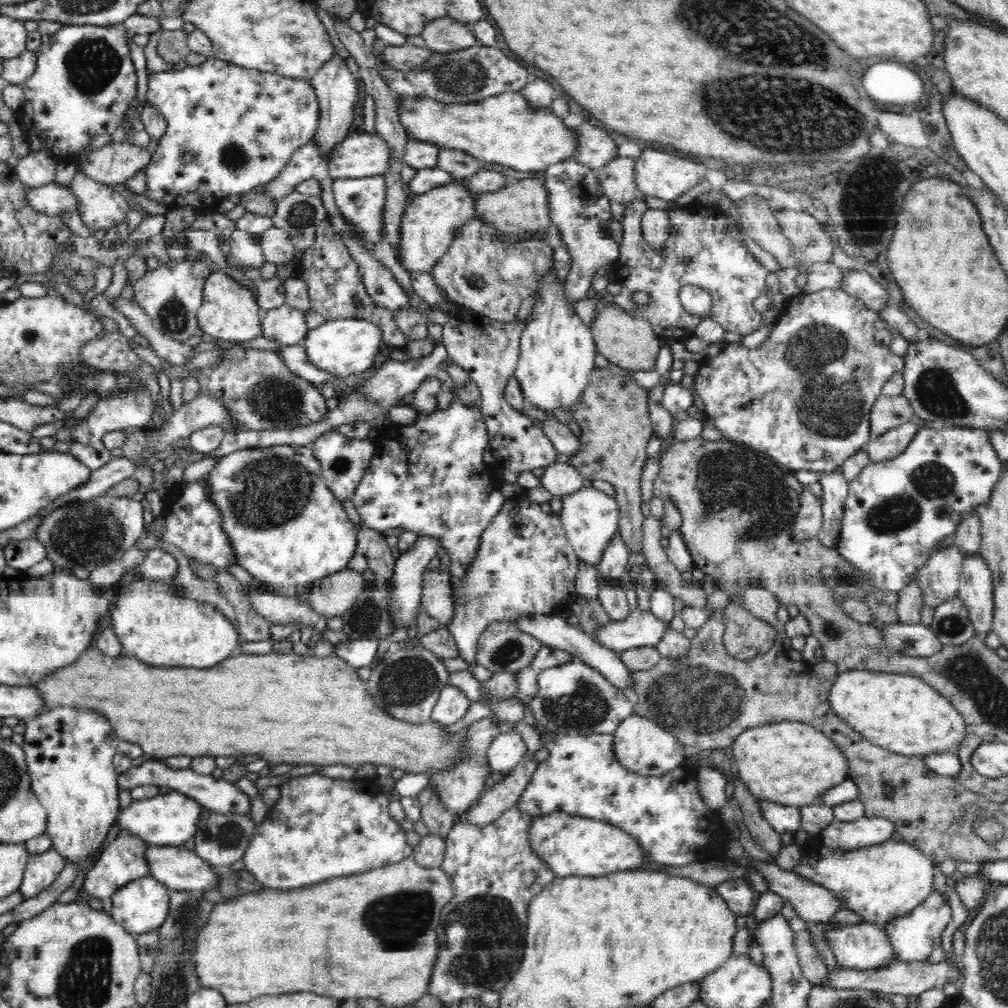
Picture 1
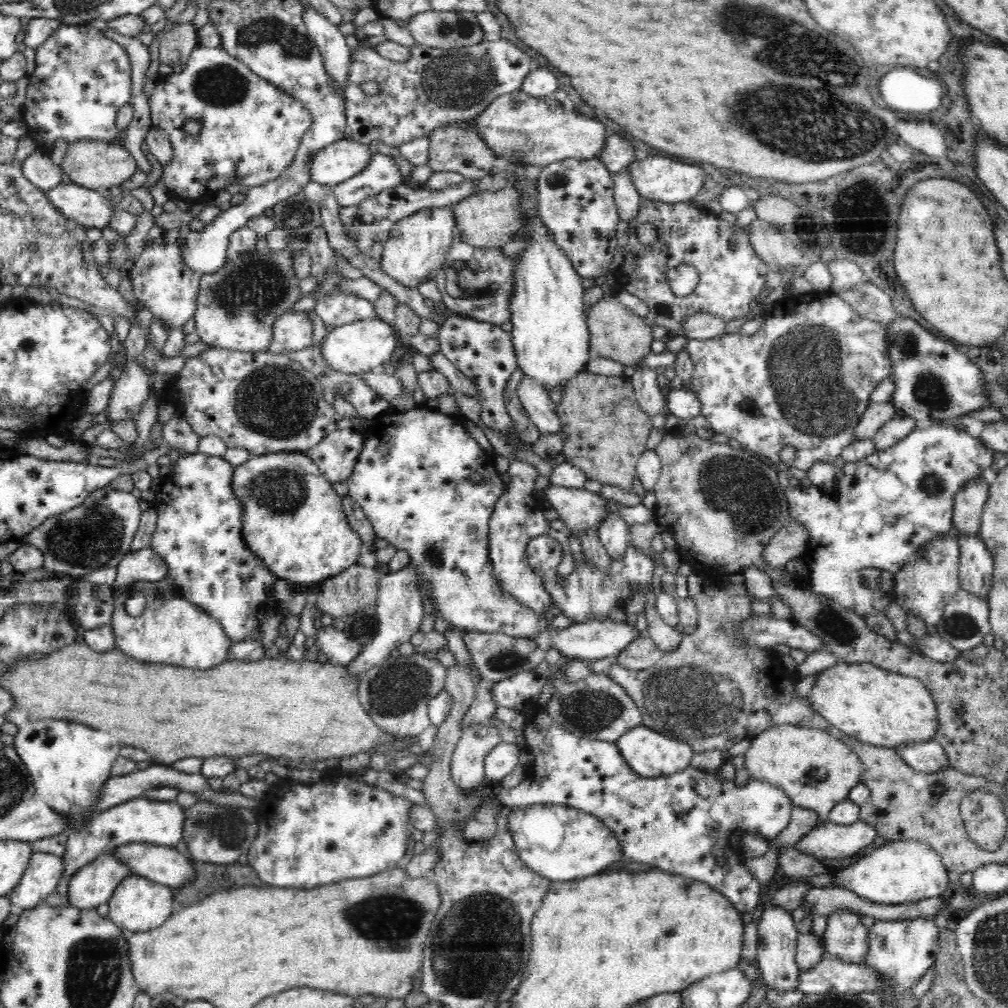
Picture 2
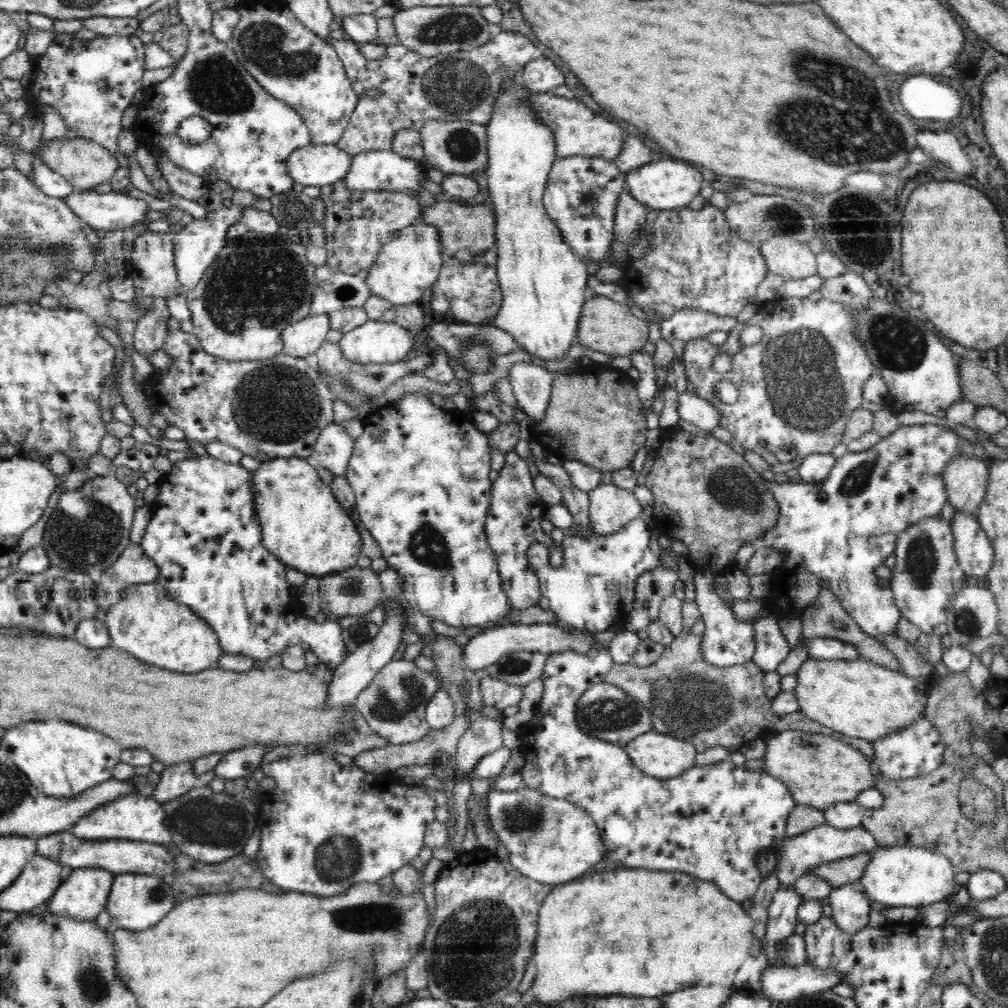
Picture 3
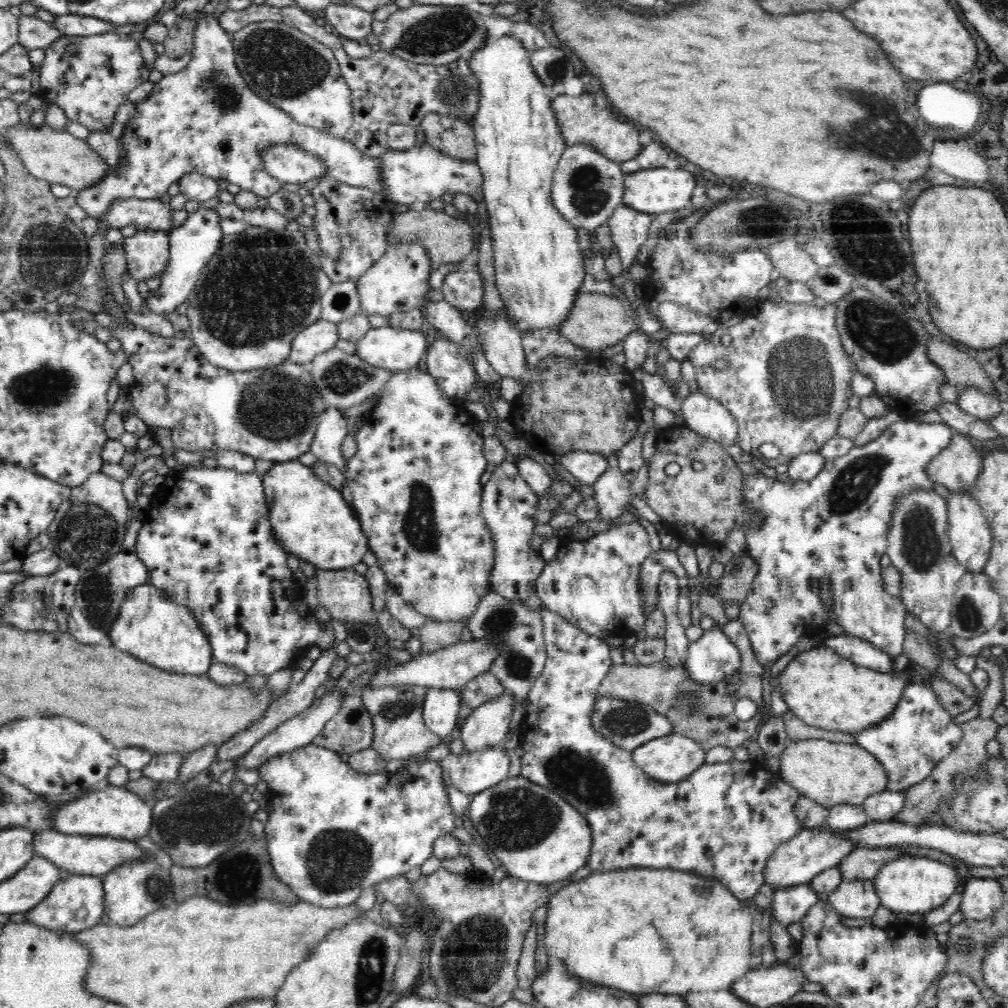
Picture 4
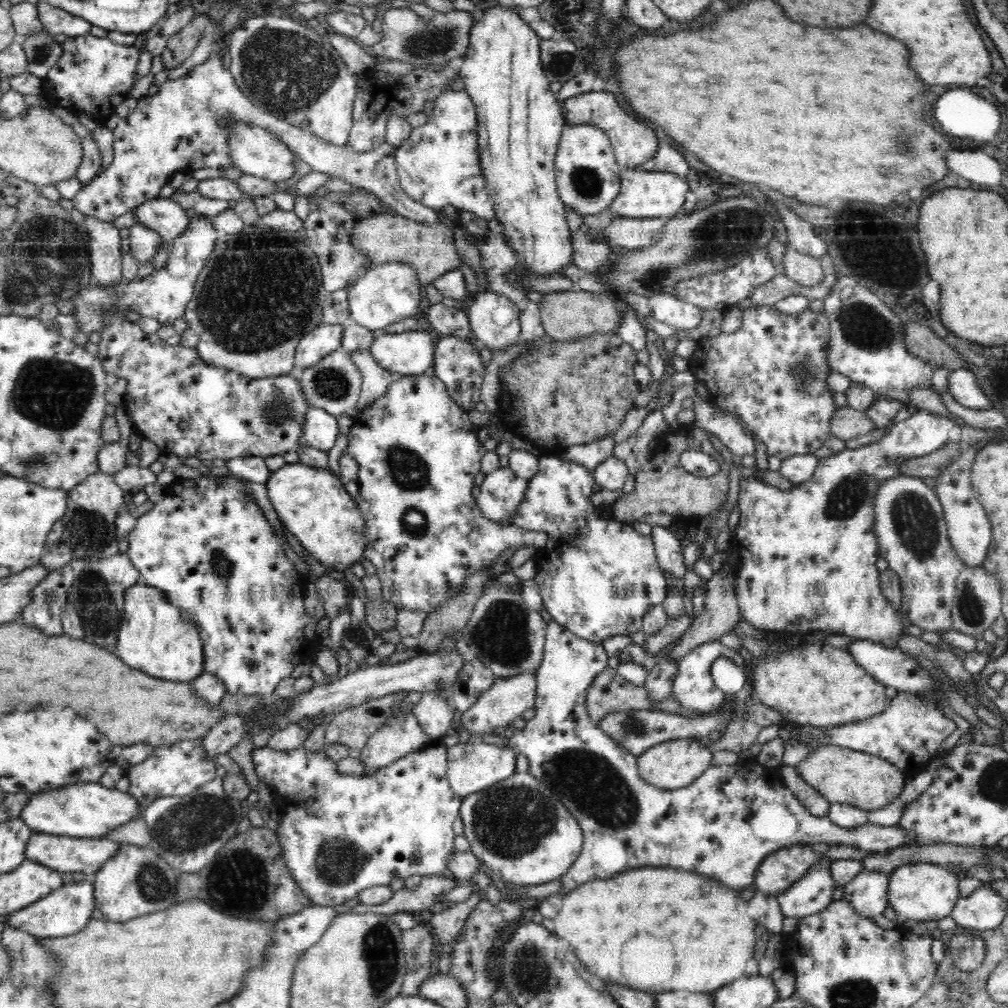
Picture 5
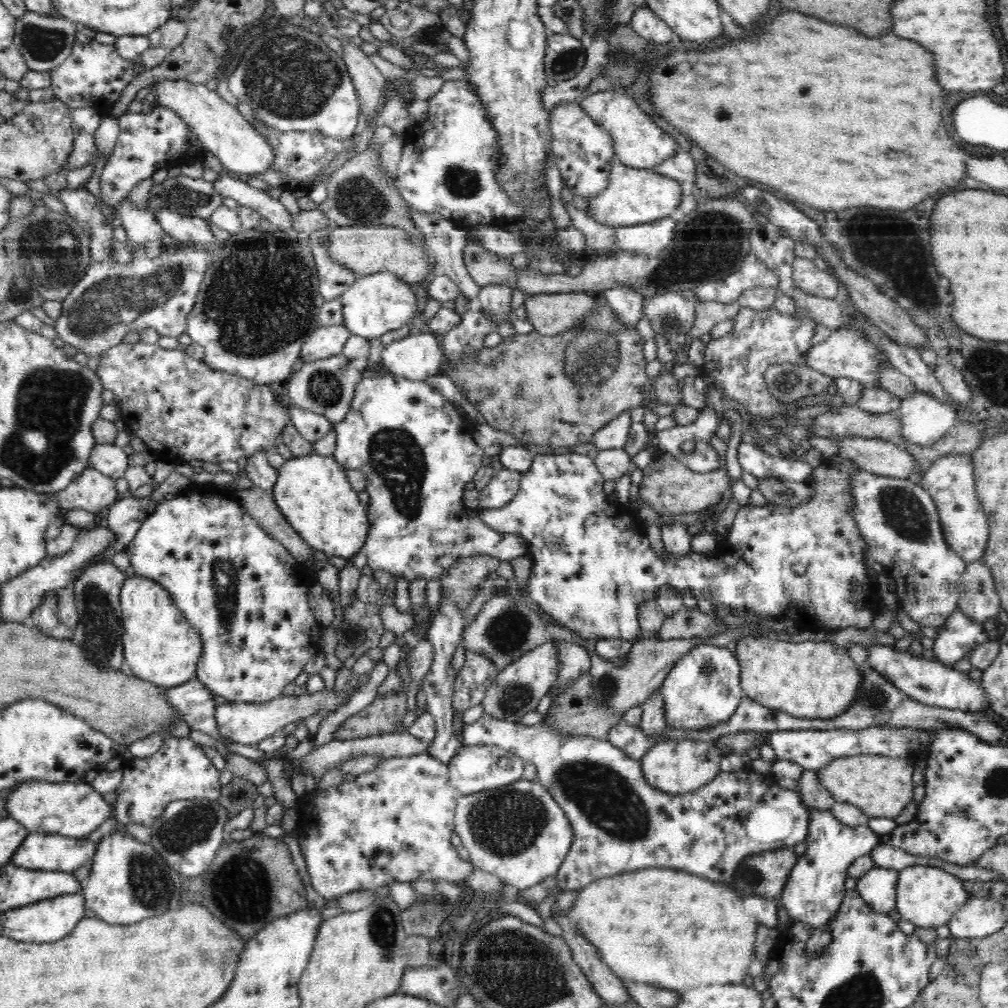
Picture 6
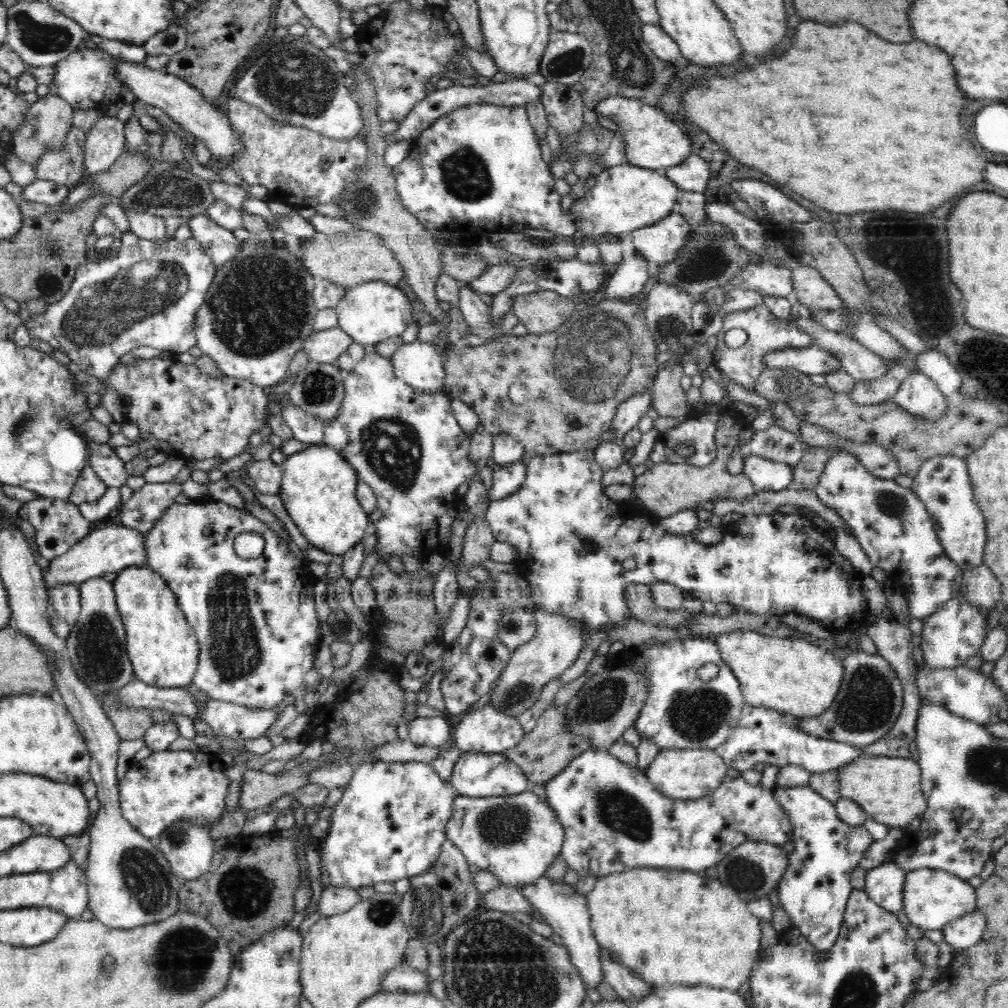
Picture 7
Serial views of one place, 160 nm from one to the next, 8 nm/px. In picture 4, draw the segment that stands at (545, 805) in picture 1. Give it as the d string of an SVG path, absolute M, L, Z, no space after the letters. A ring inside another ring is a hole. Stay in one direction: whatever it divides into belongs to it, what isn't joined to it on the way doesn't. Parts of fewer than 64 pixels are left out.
M546 608L541 611L547 662L524 704L528 734L521 742L526 750L521 775L559 794L585 816L593 836L585 866L592 873L630 866L692 870L692 874L720 881L739 900L752 899L765 883L763 872L768 858L780 844L804 829L794 811L801 794L778 774L754 767L750 761L705 763L678 782L661 782L639 770L631 751L612 744L592 726L598 686L613 666L610 646L564 621L556 612Z

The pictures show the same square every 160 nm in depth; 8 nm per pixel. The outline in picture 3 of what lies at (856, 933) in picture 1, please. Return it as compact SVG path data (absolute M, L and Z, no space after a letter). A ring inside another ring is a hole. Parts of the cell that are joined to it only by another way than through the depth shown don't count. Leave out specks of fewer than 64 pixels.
M847 884L834 888L827 897L832 907L832 920L840 930L854 934L869 926L870 899L859 884Z

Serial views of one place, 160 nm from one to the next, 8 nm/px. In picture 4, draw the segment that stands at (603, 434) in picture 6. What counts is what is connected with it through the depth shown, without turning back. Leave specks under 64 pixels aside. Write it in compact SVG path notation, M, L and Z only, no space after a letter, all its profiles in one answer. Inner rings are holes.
M570 451L552 459L573 481L593 485L608 470L608 458L594 452Z

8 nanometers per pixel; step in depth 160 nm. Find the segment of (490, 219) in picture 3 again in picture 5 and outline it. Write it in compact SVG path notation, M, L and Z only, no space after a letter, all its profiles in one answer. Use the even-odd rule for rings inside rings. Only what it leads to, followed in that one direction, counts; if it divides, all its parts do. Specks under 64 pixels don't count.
M385 213L362 219L351 230L350 239L351 244L361 250L374 265L392 261L409 264L416 271L422 286L428 286L436 278L460 266L459 252L455 247L452 231L441 222L430 226Z

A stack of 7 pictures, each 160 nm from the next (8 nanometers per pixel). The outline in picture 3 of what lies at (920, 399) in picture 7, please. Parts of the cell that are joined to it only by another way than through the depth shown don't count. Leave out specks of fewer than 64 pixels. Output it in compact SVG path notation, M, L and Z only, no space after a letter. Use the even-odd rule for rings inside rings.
M931 423L918 424L918 426L902 425L896 432L892 432L890 436L881 438L880 442L872 446L872 448L868 448L868 450L863 450L862 452L847 451L842 457L837 458L832 470L822 482L807 483L804 481L790 481L789 483L777 483L774 481L766 481L769 493L772 494L778 503L780 516L778 522L776 522L773 527L770 527L760 539L763 546L767 546L772 550L779 550L783 554L783 561L776 568L773 568L771 572L790 572L790 600L792 600L792 608L796 610L795 616L801 618L800 612L802 612L804 608L814 604L820 592L820 586L822 586L822 584L827 584L830 591L836 595L838 602L844 607L844 610L846 610L848 614L851 614L852 619L858 623L858 627L860 627L862 632L878 640L884 640L885 637L896 634L898 622L900 622L903 617L900 614L900 609L896 606L891 587L885 587L878 583L878 577L874 574L874 570L883 564L888 556L892 556L896 541L903 530L906 530L908 526L918 522L921 518L937 517L941 514L940 510L942 510L942 507L946 504L946 501L948 501L948 495L945 491L943 476L941 474L948 462L967 451L970 451L968 438L955 434L953 430L948 430L942 426L934 426L934 424ZM768 613L754 621L756 650L751 660L764 672L776 671L791 651L780 629L781 617Z

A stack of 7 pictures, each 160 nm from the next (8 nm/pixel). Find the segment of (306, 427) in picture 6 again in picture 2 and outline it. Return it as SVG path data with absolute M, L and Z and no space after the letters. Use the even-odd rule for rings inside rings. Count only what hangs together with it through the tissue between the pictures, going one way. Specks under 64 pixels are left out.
M346 428L328 434L304 453L316 463L328 481L334 484L348 480L364 442L363 432Z

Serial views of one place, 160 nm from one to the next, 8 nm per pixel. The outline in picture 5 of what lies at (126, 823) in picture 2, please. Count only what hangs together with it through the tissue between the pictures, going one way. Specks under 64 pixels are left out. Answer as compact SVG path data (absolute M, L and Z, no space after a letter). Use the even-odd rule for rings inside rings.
M98 783L68 785L40 794L32 794L20 817L34 832L68 835L69 837L104 837L106 832L121 824L142 818L142 810L127 792L108 788ZM36 796L36 798L34 798Z

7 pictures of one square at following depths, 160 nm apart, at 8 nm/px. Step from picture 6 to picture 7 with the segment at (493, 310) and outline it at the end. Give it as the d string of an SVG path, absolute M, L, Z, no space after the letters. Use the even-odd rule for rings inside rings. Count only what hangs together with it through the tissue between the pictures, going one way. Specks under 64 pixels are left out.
M510 262L490 265L476 280L469 283L476 292L496 296L514 281L518 267Z

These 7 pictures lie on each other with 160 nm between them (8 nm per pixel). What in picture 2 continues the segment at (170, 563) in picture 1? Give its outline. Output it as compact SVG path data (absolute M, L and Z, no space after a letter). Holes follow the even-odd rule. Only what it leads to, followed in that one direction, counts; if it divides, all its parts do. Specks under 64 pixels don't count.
M144 547L143 549L125 554L116 568L117 577L115 578L115 584L117 584L119 590L121 590L125 584L130 585L136 581L156 582L167 579L168 565L166 561L162 560L162 557L156 554L150 547Z

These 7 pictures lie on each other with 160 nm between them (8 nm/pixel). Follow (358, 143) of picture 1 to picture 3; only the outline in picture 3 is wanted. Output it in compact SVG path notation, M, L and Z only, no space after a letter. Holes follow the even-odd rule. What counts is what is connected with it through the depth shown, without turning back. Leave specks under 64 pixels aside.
M337 143L310 144L288 156L288 176L303 187L328 186L345 180L352 160Z

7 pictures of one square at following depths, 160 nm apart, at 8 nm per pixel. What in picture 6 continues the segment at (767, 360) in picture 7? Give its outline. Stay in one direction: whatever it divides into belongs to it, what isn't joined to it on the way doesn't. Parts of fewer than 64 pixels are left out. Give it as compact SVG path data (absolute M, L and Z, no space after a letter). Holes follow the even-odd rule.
M861 328L854 330L834 330L830 336L820 344L815 344L804 354L805 365L812 370L821 372L833 378L848 377L859 380L863 386L876 387L877 374L882 365L890 365L885 354L877 347L868 342L861 332Z

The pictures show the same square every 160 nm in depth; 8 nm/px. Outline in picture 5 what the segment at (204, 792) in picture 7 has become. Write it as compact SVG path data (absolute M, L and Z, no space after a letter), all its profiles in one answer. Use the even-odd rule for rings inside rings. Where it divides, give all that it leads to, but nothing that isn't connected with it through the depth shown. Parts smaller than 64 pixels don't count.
M202 739L181 740L168 746L159 746L147 760L126 769L125 776L130 782L127 793L136 799L143 812L156 798L186 796L196 791L196 788L216 778L217 768L216 760L207 758Z

